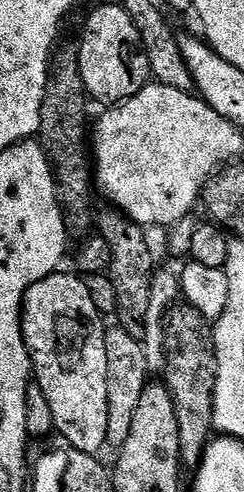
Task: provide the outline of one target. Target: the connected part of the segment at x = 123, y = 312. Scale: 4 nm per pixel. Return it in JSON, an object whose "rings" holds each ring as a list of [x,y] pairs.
{"rings":[[[118,211],[98,214],[97,233],[108,241],[109,250],[112,251],[112,263],[109,276],[113,283],[113,291],[117,291],[117,307],[114,316],[119,317],[118,324],[129,335],[142,338],[145,315],[149,311],[149,291],[151,280],[155,278],[157,266],[155,257],[151,254],[151,245],[147,242],[144,226],[124,217]]]}

